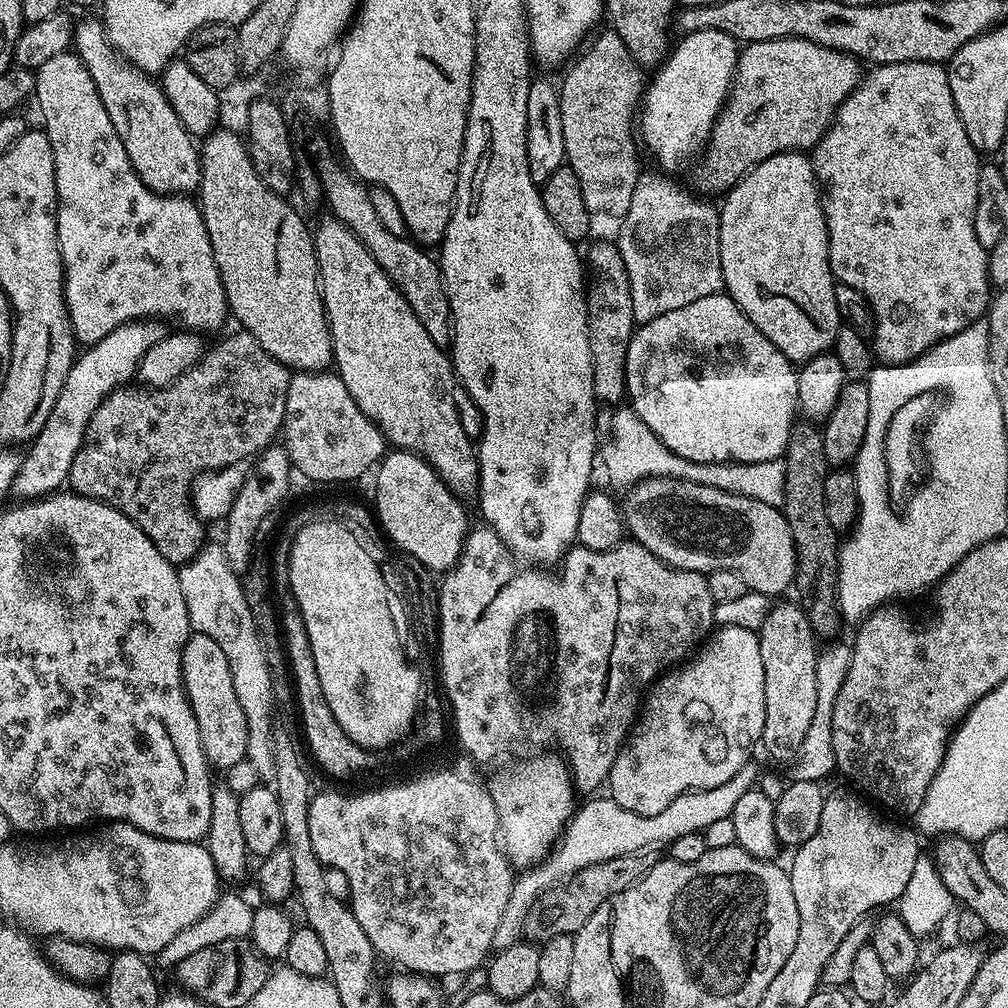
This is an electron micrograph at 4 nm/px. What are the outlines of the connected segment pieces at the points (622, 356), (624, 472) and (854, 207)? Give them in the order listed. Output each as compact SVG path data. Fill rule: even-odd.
M598 242L588 256L590 281L586 288L587 337L590 343L592 389L599 403L619 405L627 395L625 390L626 352L636 329L633 318L629 280L617 243Z
M620 406L615 409L612 416L612 437L608 445L602 448L602 464L608 471L608 480L613 484L613 489L627 490L633 488L638 482L649 480L652 476L669 476L675 480L698 482L702 486L714 486L718 490L726 490L734 494L752 496L756 500L766 502L766 506L778 509L784 507L786 494L786 466L783 459L770 462L730 462L729 464L699 464L690 462L686 458L678 458L674 450L667 448L638 418L638 414L631 406Z
M894 62L877 64L872 73L861 79L859 88L846 97L836 112L836 118L826 130L826 134L811 149L810 159L816 170L816 182L820 185L824 217L828 227L828 249L832 274L839 283L854 286L868 300L876 319L876 332L870 338L874 356L882 364L905 364L924 356L946 338L966 330L975 320L987 313L990 303L990 281L988 278L989 249L978 242L974 234L974 210L978 202L978 170L982 163L981 153L966 138L966 129L962 127L962 118L954 106L954 94L950 94L948 70L943 63L934 62Z

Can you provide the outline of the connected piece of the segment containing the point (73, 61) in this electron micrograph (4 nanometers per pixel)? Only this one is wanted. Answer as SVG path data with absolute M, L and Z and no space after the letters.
M67 50L60 54L54 54L52 58L49 58L41 64L40 68L35 69L36 73L36 90L34 93L34 104L40 107L40 116L44 119L42 124L42 131L46 134L46 138L50 142L50 150L54 154L54 178L56 179L56 221L58 222L58 246L60 247L60 253L64 259L64 301L68 307L68 318L70 320L70 326L72 327L72 334L76 338L77 345L91 346L97 344L102 338L106 338L106 334L110 334L112 330L127 324L130 320L143 320L145 318L163 318L165 321L177 320L181 329L197 334L205 334L204 332L216 332L224 324L224 319L229 319L230 313L228 311L228 299L224 293L224 284L220 280L218 274L218 266L214 262L214 250L210 246L210 234L206 234L206 226L204 225L204 219L200 213L200 205L195 199L189 198L187 195L181 194L178 196L161 196L159 192L151 192L142 182L142 178L138 178L138 174L134 170L134 166L130 162L130 158L126 154L126 146L122 146L122 138L118 138L118 130L114 130L114 122L110 122L110 114L106 114L106 106L102 106L102 98L98 98L98 90L94 86L94 78L90 78L90 70L86 70L86 66L80 61L79 56L75 51Z

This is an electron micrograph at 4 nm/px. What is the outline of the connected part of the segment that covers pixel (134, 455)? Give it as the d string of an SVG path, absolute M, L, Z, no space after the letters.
M236 330L233 336L226 337L221 344L216 344L213 348L211 345L204 355L200 357L197 364L192 368L187 368L170 386L165 388L149 388L147 386L135 386L136 388L132 388L133 386L121 386L102 401L98 406L98 410L94 410L94 414L88 423L88 429L84 435L82 446L78 450L78 454L74 454L74 464L70 466L67 487L80 496L89 496L95 500L102 500L104 503L114 506L114 510L126 514L126 518L134 521L142 530L142 534L146 534L146 538L150 538L150 542L154 542L154 546L158 546L158 554L162 554L162 558L166 558L171 564L183 566L188 561L193 560L206 543L206 537L204 537L205 521L197 516L190 499L192 484L200 473L212 472L217 468L230 466L239 460L248 460L255 457L275 441L272 440L275 436L277 439L278 433L284 426L286 390L290 386L291 377L292 372L287 366L282 362L278 362L270 354L266 354L266 350L262 350L262 346L258 346L258 342L250 333Z

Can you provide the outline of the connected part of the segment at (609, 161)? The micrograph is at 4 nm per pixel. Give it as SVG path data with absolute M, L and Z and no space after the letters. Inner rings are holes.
M611 30L599 32L597 31L575 53L574 59L567 65L569 68L564 81L559 81L558 84L562 110L564 159L567 167L572 168L574 174L578 174L578 186L582 186L582 198L586 198L589 212L597 217L621 218L630 207L635 184L642 171L640 156L636 153L638 136L634 131L634 121L637 119L638 109L641 107L642 97L646 91L646 76L630 54L630 50L626 50L626 42L622 42L622 38L618 38L616 32Z

